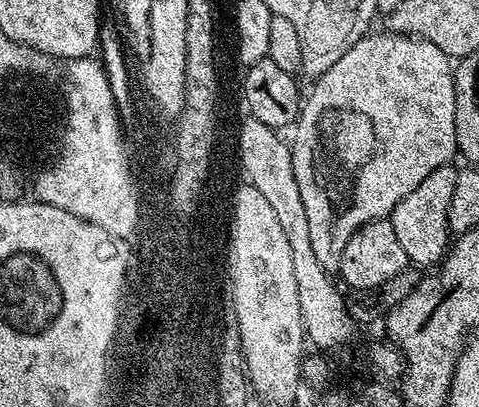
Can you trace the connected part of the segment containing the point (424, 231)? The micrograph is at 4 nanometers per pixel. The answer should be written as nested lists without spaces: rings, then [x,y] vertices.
[[[454,165],[441,166],[430,172],[413,192],[392,208],[389,220],[393,224],[393,232],[397,232],[397,241],[412,267],[435,268],[447,257],[449,243],[453,238],[451,229],[447,227],[449,200],[453,200],[453,188],[457,188],[458,175],[459,170]]]

